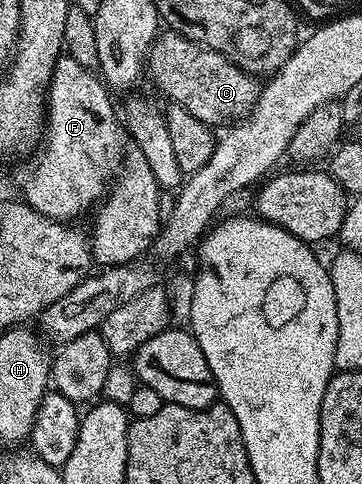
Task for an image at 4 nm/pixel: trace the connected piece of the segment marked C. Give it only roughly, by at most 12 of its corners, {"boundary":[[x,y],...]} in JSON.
{"boundary":[[172,30],[145,72],[193,118],[227,126],[255,109],[254,75]]}

